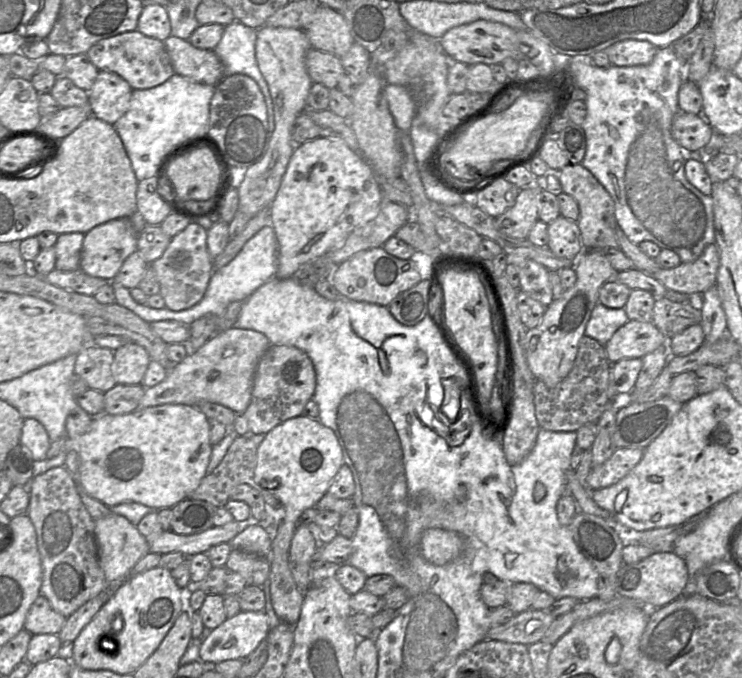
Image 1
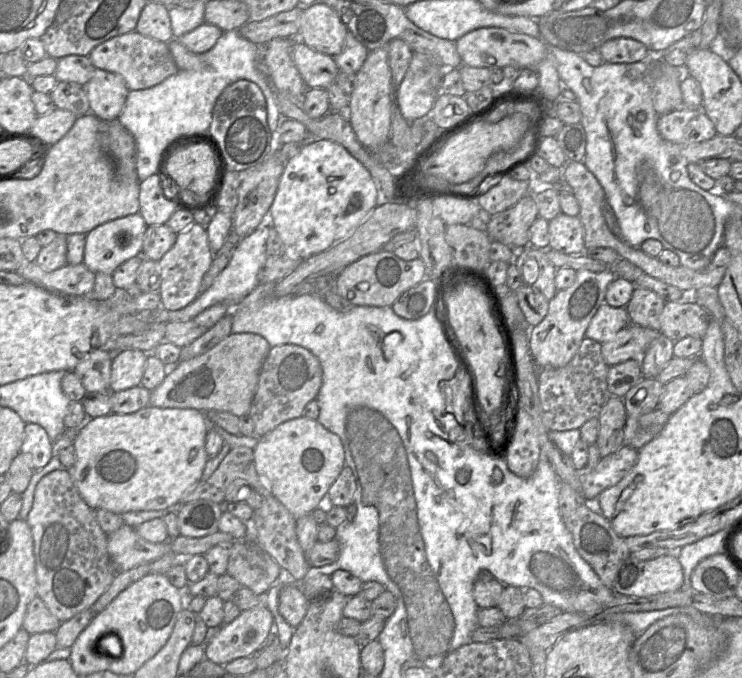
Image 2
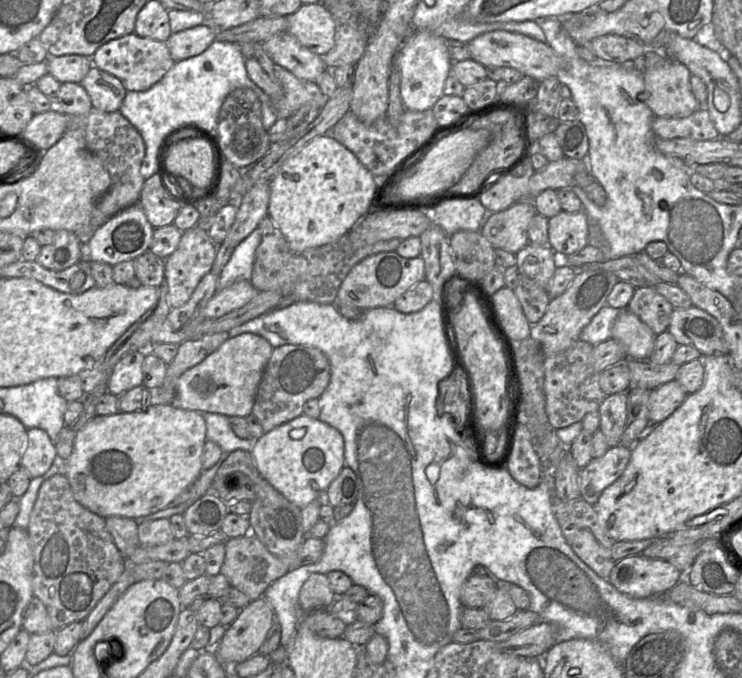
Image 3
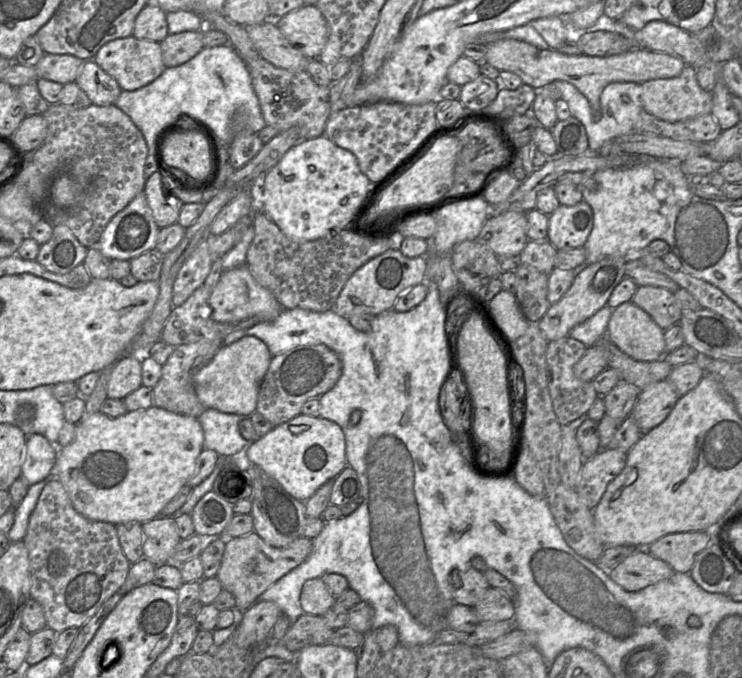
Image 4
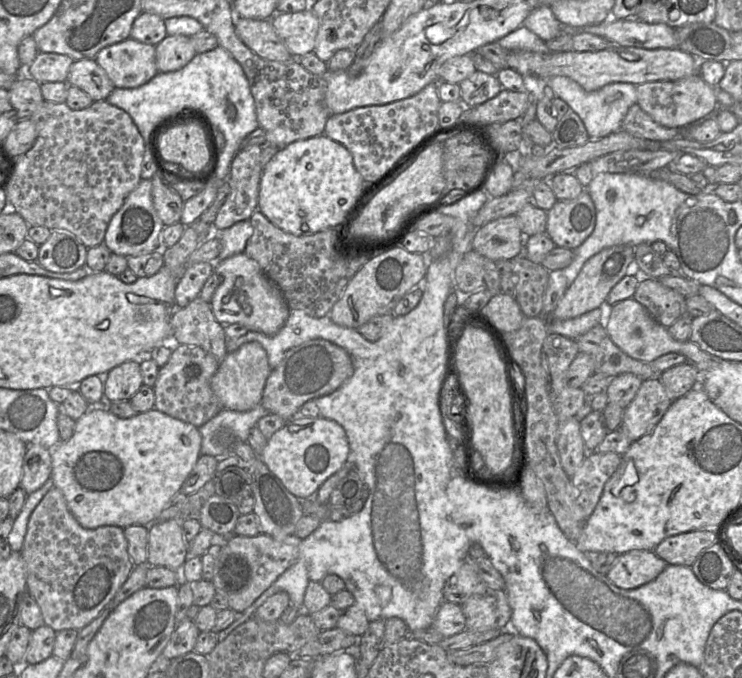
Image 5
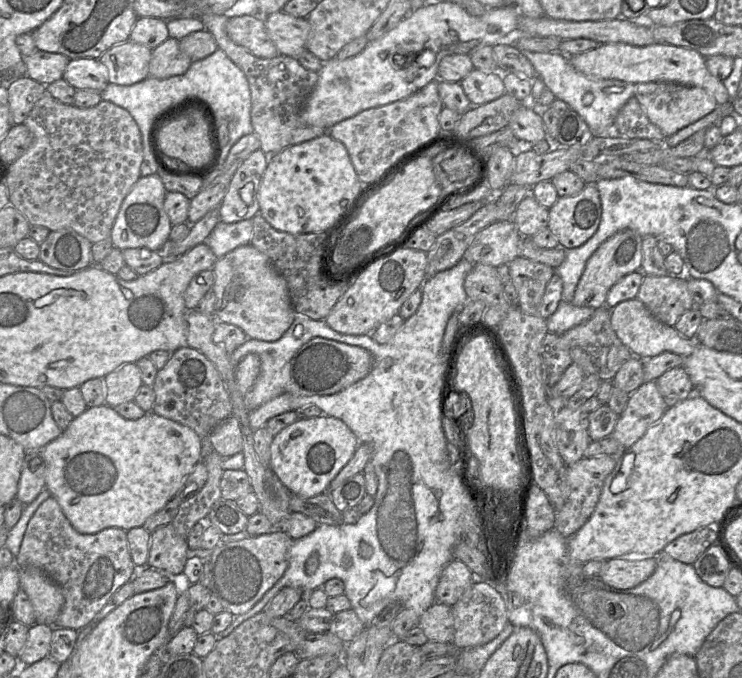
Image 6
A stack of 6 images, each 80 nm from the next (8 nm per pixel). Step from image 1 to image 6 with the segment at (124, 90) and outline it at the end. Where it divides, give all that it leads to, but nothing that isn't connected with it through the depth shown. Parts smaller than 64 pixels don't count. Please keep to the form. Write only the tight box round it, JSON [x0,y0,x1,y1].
[63,59,109,92]

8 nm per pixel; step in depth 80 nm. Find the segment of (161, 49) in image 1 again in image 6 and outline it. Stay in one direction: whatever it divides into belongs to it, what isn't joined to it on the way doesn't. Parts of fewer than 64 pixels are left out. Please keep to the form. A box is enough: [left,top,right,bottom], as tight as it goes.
[98,39,152,85]

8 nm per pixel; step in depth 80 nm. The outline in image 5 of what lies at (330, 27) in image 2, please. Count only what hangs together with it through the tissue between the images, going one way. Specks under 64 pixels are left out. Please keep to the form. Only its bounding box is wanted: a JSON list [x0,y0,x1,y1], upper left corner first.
[270,8,319,58]

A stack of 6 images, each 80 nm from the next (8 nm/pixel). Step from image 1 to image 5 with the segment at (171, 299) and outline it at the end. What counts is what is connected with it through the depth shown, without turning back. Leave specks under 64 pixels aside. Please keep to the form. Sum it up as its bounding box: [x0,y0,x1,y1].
[176,262,214,307]

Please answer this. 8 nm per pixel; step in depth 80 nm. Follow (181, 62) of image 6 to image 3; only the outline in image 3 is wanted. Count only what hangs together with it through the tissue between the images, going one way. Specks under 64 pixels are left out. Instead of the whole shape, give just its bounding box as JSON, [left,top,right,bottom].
[165,22,217,62]

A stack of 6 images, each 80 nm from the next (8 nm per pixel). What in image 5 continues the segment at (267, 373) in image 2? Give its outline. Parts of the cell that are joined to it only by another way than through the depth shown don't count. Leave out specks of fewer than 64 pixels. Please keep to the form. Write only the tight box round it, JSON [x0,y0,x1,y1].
[260,339,352,420]

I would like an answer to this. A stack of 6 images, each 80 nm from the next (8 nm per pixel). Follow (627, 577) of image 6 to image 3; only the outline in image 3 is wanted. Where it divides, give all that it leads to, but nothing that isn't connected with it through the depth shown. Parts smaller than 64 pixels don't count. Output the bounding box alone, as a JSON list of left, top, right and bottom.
[608,554,682,598]

